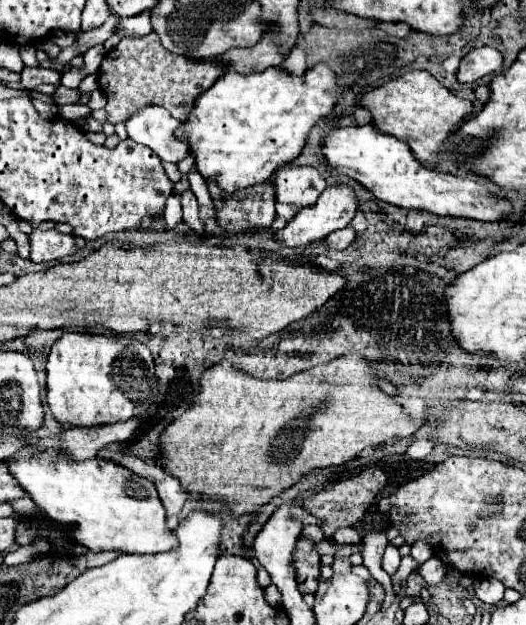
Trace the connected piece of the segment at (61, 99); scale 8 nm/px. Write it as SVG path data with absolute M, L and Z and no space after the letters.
M60 85L60 87L56 87L52 99L56 101L56 105L66 105L66 103L78 103L80 95L76 89L68 89L68 87Z

